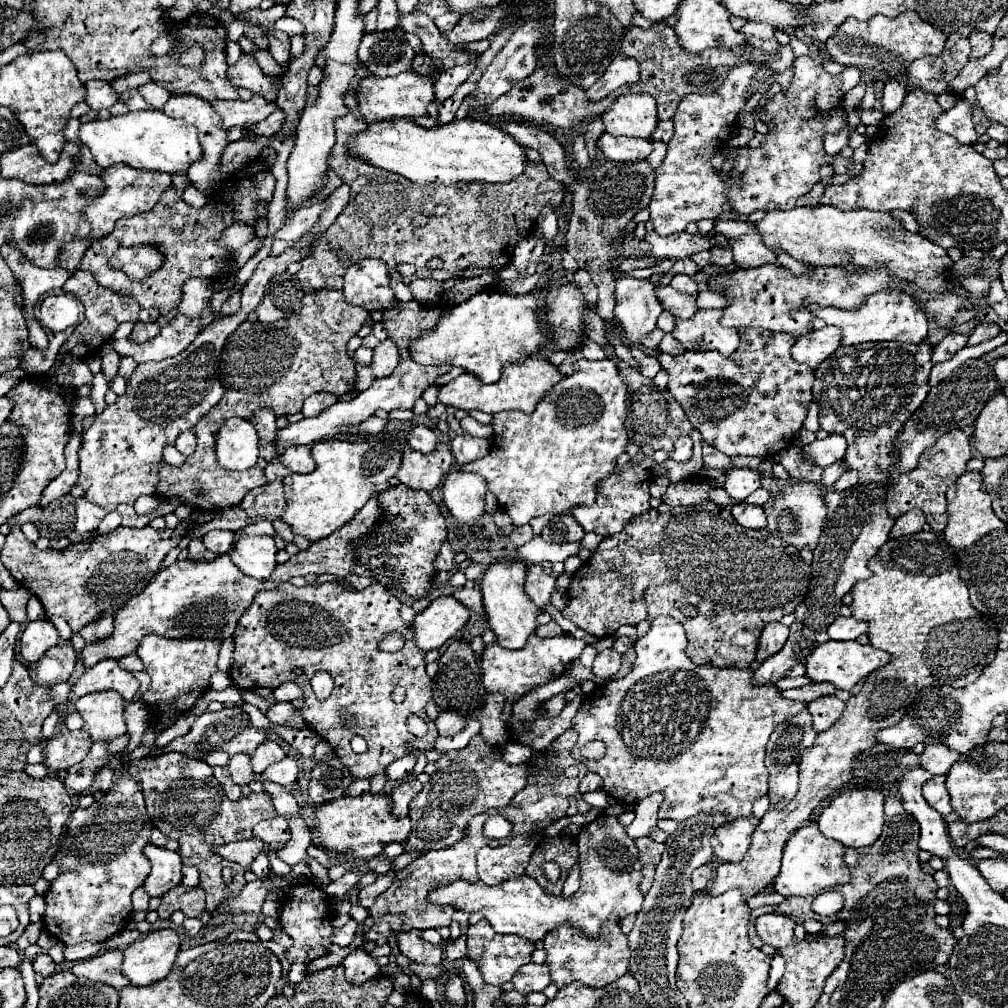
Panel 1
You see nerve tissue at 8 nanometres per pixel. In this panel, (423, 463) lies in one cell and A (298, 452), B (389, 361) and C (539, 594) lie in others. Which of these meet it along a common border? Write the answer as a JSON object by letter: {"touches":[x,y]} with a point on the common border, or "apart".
{"A":"apart","B":"apart","C":"apart"}

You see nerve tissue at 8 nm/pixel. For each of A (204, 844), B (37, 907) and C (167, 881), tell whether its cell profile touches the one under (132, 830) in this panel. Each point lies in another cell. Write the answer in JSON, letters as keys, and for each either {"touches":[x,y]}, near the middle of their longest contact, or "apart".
{"A":{"touches":[142,795]},"B":{"touches":[45,908]},"C":{"touches":[149,860]}}

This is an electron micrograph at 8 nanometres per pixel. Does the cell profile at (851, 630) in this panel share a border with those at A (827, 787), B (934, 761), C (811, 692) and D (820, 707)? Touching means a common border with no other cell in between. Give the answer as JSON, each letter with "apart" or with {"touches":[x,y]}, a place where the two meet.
{"A":{"touches":[863,620]},"B":"apart","C":"apart","D":"apart"}

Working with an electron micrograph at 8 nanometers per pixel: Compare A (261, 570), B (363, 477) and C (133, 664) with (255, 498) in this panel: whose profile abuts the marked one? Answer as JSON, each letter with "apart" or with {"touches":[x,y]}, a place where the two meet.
{"A":"apart","B":{"touches":[284,499]},"C":"apart"}

